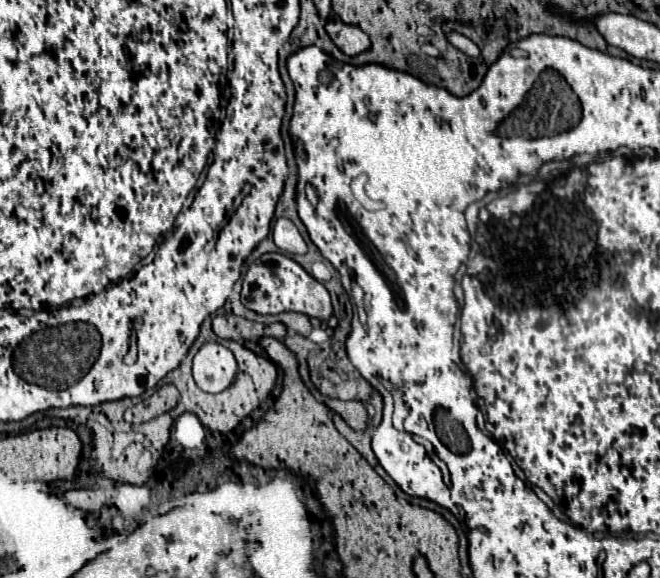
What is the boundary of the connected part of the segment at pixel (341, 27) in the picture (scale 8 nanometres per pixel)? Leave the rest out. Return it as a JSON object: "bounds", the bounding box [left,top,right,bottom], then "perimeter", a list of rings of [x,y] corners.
{"bounds":[325,19,371,57],"perimeter":[[[339,19],[327,21],[325,29],[327,29],[331,41],[333,41],[345,55],[349,55],[349,57],[355,57],[355,55],[359,55],[359,53],[363,53],[363,51],[367,51],[367,49],[371,47],[369,37],[367,37],[359,27],[357,27],[357,29],[351,29],[349,25],[345,25],[345,23],[339,21]]]}

